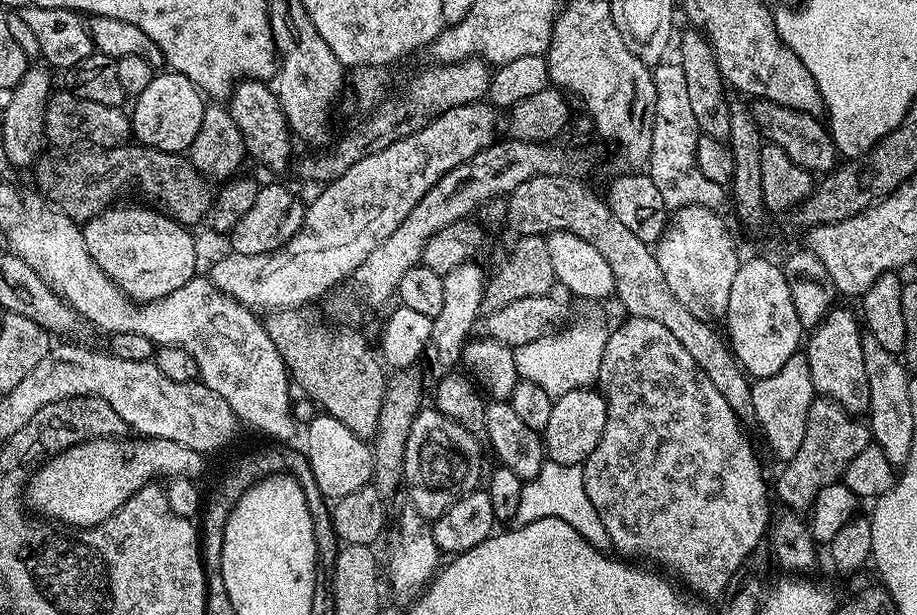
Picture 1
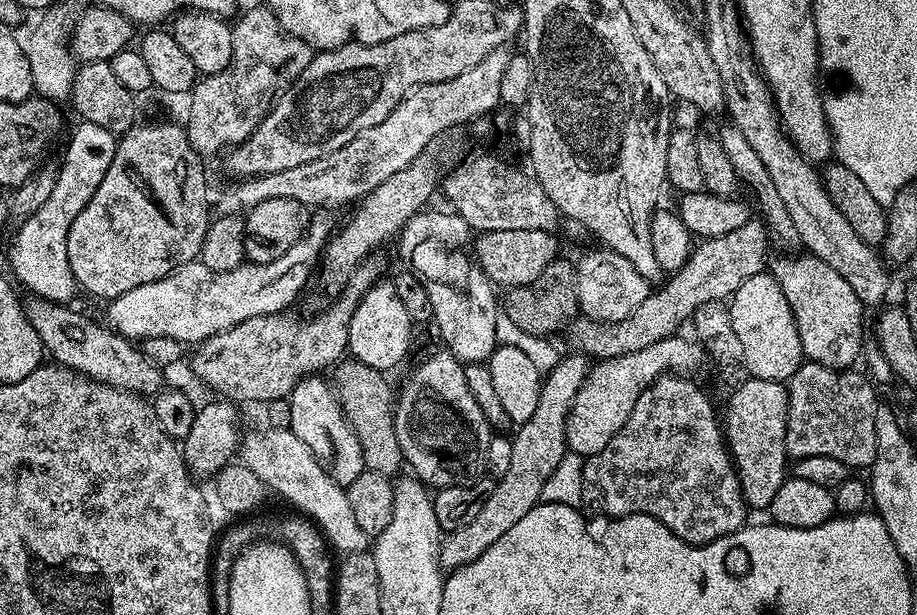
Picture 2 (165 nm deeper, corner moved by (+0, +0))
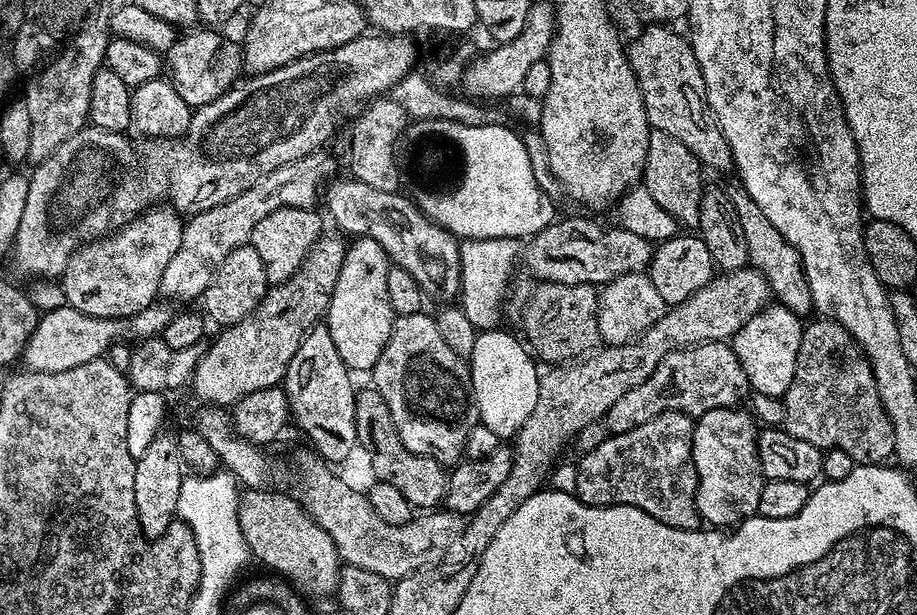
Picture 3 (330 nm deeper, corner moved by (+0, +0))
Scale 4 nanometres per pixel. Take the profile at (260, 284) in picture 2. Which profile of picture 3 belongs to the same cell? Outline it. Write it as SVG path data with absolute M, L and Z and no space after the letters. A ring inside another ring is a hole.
M163 303L151 304L146 306L146 310L138 310L138 314L119 316L116 320L94 318L90 314L82 314L82 310L74 310L67 306L45 312L36 324L34 334L24 350L23 359L28 360L27 367L33 371L61 372L107 357L108 351L119 340L132 340L131 342L151 340L157 334L163 333L174 314L173 309L168 309L169 305Z

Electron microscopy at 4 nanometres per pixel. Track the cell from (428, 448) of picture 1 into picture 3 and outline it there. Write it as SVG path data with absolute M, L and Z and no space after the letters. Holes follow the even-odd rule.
M419 311L395 317L386 350L382 350L382 358L378 358L378 362L372 367L370 379L382 398L386 398L386 406L390 406L390 418L394 418L394 426L406 450L414 450L414 454L434 458L445 466L455 466L461 463L464 456L470 430L474 430L474 426L480 423L479 410L472 395L471 374L465 357L454 354L454 350L446 346L442 334L438 334L435 319L431 315L424 315L423 311Z

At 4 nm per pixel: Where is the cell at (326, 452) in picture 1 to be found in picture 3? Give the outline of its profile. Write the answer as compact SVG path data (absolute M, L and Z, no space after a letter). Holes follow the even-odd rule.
M317 326L298 346L298 354L294 354L282 381L291 419L308 435L313 444L309 445L328 462L344 460L358 448L354 422L357 389L352 388L352 379L353 373L334 350L334 338L330 338L327 327Z

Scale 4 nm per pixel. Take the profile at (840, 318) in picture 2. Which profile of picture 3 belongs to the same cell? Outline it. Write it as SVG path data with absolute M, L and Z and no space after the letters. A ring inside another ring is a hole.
M733 182L726 188L730 202L734 202L734 210L738 210L738 222L742 222L742 234L746 234L746 250L748 262L766 278L771 295L784 307L789 308L795 316L807 317L807 312L813 311L810 286L804 277L804 268L801 266L800 255L770 223L770 218L762 214L758 202L750 198L743 184Z

